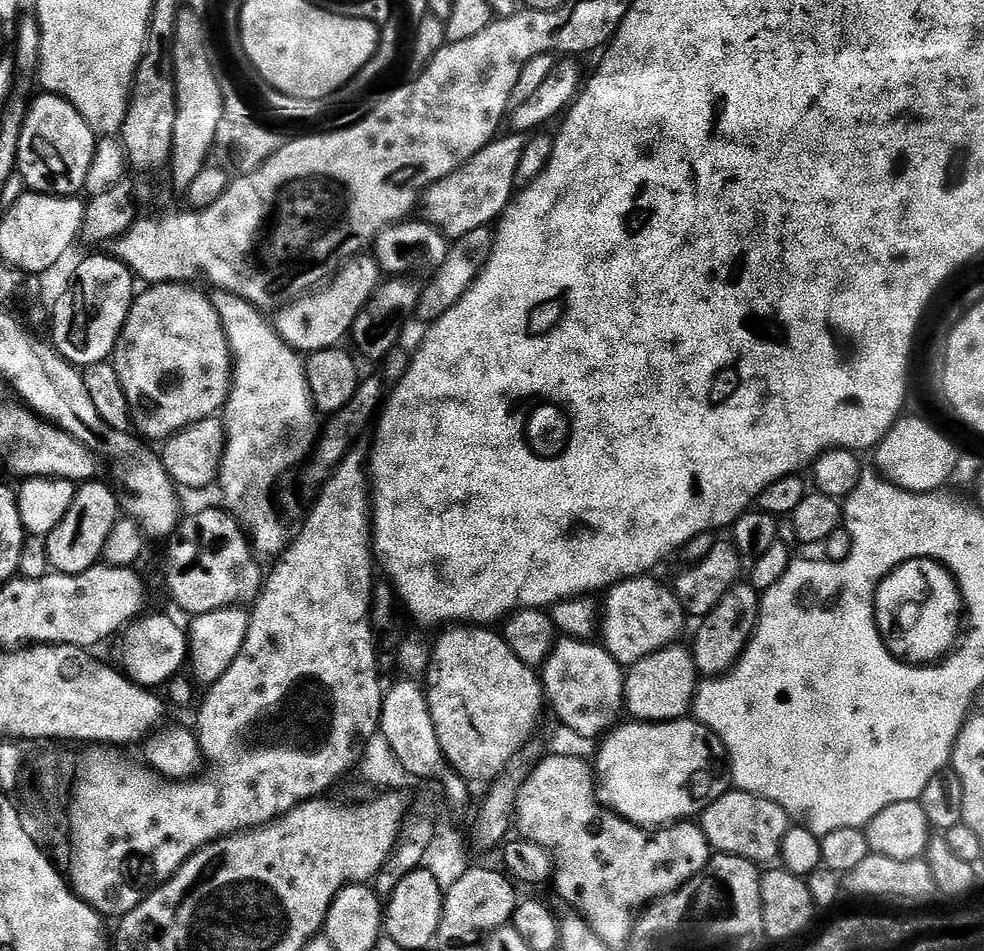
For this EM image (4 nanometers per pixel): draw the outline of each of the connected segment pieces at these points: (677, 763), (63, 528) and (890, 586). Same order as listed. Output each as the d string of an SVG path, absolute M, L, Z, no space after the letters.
M692 718L628 723L632 724L624 724L621 728L613 727L603 737L604 745L596 756L594 784L598 789L601 805L609 813L619 816L621 820L628 820L631 824L639 824L641 828L649 830L672 826L683 821L680 820L683 816L697 811L696 800L704 796L704 783L708 780L708 767L712 764L712 752L704 741L706 735L704 725Z
M84 482L77 487L74 494L74 502L70 502L70 508L66 510L66 514L58 526L54 526L54 530L46 538L48 544L48 560L46 556L46 564L49 564L49 569L61 572L62 574L82 574L88 568L97 567L98 561L104 553L106 538L109 537L110 530L116 524L118 519L118 496L115 491L112 492L106 485L101 482Z
M922 558L900 562L886 572L886 580L880 578L870 596L870 610L878 618L882 642L898 654L916 652L914 670L946 668L952 660L964 660L958 656L960 648L954 636L962 626L958 586L938 562Z

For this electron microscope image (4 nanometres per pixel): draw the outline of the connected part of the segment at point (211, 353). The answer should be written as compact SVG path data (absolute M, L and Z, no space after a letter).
M173 282L149 287L149 292L141 296L139 293L133 299L132 308L128 311L110 357L110 363L118 374L118 382L122 382L130 420L134 428L137 428L135 431L141 437L149 436L157 442L179 432L187 424L197 424L205 418L215 417L228 399L232 353L228 351L227 339L211 299L192 288L195 287Z

